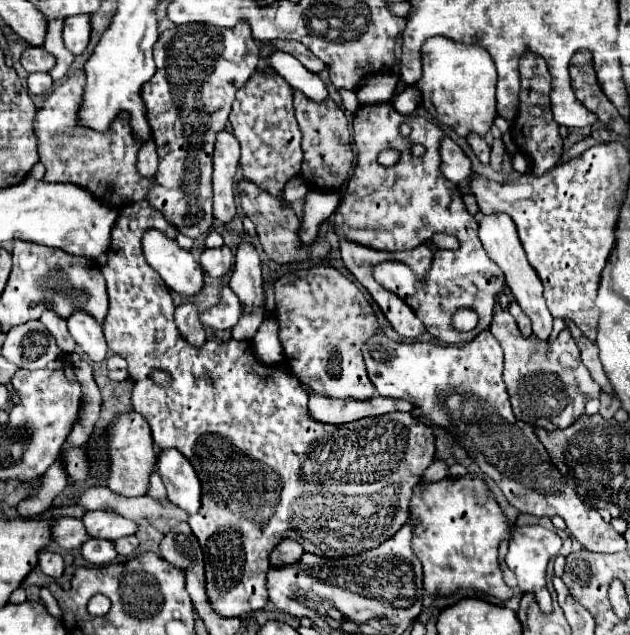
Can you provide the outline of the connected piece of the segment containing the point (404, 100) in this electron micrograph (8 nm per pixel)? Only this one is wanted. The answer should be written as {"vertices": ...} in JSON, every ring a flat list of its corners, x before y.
{"vertices":[[404,86,402,90,394,92,390,102,400,114,412,114,420,102,420,90,416,86]]}

